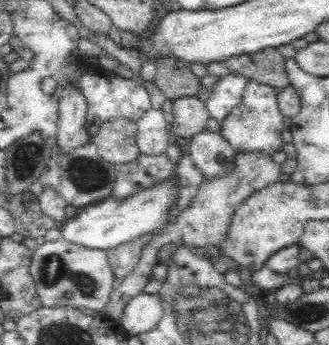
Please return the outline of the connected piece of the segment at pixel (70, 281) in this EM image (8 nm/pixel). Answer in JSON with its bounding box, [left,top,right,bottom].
[29,239,116,313]

